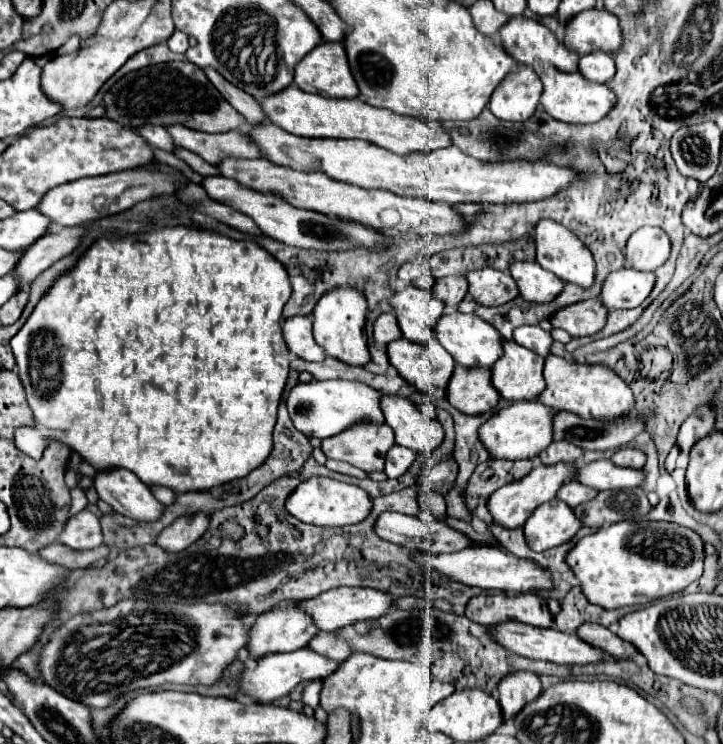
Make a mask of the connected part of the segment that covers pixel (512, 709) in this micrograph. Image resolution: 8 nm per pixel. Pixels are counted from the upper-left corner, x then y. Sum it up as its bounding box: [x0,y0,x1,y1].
[497,673,541,721]

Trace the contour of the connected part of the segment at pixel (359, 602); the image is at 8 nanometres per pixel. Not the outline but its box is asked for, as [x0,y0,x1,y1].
[299,587,395,631]

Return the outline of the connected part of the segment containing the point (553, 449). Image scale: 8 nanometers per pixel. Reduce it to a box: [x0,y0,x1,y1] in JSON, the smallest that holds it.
[539,441,583,465]

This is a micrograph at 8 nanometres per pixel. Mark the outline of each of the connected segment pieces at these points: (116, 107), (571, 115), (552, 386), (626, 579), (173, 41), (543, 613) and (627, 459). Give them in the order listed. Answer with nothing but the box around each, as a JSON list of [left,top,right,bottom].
[[103,61,245,133],[499,17,617,123],[539,355,633,419],[567,521,703,609],[167,31,189,55],[465,593,553,627],[611,447,647,469]]

